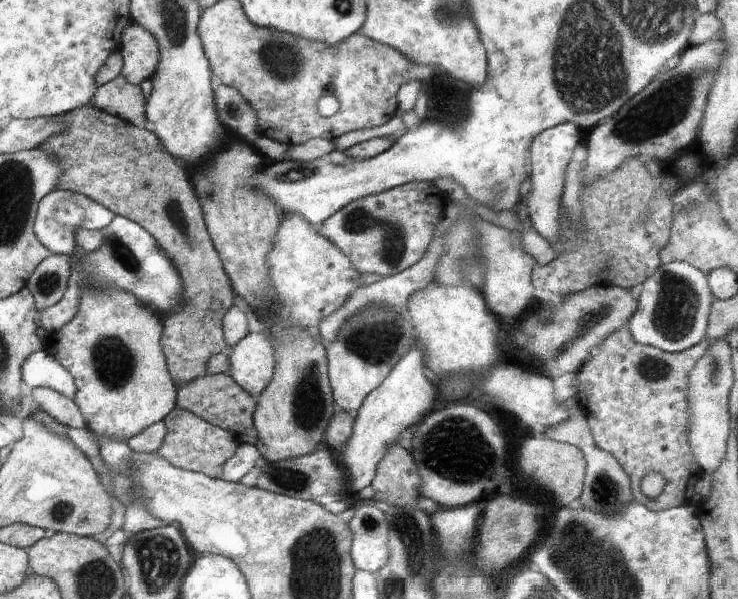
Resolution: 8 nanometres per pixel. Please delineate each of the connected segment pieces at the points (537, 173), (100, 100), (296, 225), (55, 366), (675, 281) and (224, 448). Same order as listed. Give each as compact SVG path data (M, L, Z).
M571 122L557 124L548 130L543 130L534 138L534 142L528 150L529 164L531 167L530 176L532 176L532 188L528 194L528 212L532 218L532 226L538 234L548 242L554 244L554 238L558 234L560 240L560 232L558 232L558 224L556 224L556 214L560 204L556 202L556 198L562 198L562 186L564 186L564 176L569 163L574 156L574 150L578 146L580 134L578 134L578 126Z
M122 73L99 86L94 92L94 107L118 116L139 129L150 128L145 116L145 102L141 85L130 84Z
M282 213L274 244L268 254L270 278L278 296L280 312L290 324L316 328L324 316L334 314L360 286L362 275L354 270L350 258L324 238L318 228L302 218L302 214Z
M46 349L26 358L22 364L22 380L27 390L36 387L51 388L70 400L76 400L77 388L72 374Z
M684 261L660 263L654 274L639 286L636 299L635 312L628 319L628 330L634 342L676 353L705 339L714 298L702 270Z
M178 406L174 407L163 420L167 432L157 450L158 456L170 460L172 466L202 473L212 478L221 478L224 464L234 456L236 448L238 448L234 442L235 436L228 430L214 426L196 414Z

